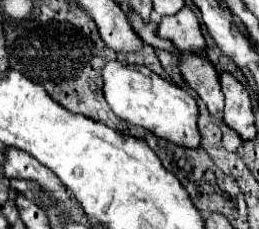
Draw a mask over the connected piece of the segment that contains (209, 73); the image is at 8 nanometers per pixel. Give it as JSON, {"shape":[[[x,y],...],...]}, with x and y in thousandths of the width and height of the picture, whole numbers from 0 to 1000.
{"shape":[[[707,227],[691,262],[699,262],[699,323],[714,358],[799,454],[822,515],[861,533],[861,402],[846,376],[846,323],[822,297],[822,279],[799,253],[737,227]]]}

